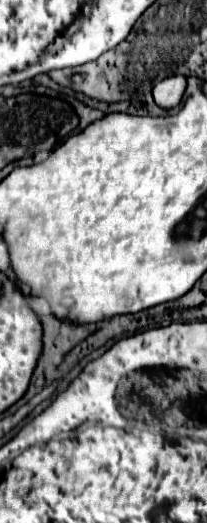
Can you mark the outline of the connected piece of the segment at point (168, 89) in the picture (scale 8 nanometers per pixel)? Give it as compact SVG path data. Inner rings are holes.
M171 76L171 78L165 78L161 82L157 82L153 86L153 98L155 98L155 104L169 110L169 108L175 108L183 94L185 94L185 86L187 86L187 80L185 76Z

